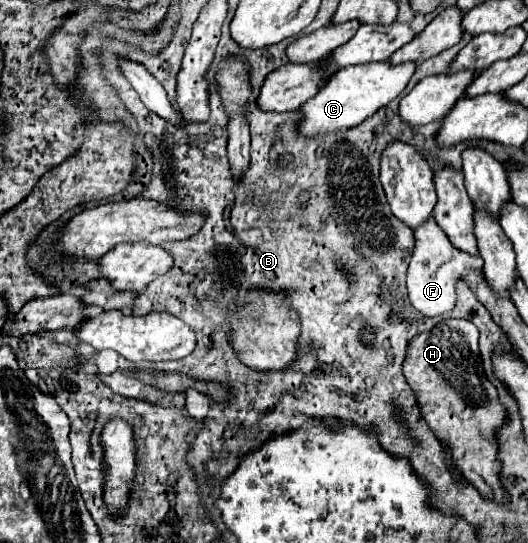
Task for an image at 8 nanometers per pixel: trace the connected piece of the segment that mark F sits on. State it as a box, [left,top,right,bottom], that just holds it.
[406,218,482,316]

